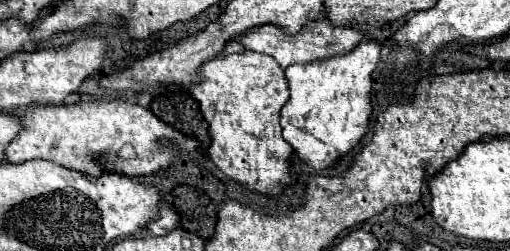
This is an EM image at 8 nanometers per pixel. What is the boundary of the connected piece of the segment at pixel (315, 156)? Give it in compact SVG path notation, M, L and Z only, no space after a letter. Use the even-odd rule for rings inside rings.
M363 40L353 50L285 68L291 98L281 108L283 138L309 166L323 170L347 154L367 132L371 114L371 74L381 60L381 44Z

